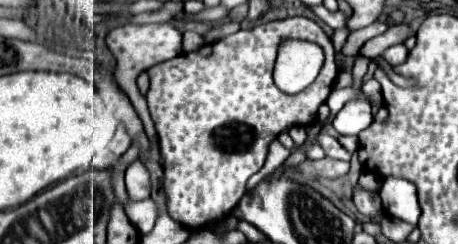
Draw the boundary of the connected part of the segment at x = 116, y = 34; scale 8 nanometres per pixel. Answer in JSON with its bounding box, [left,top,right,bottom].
[106,22,184,145]

